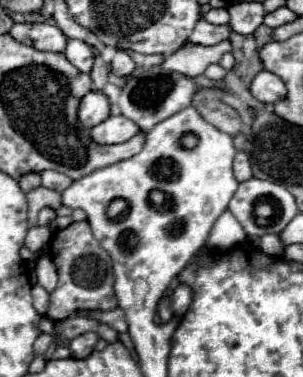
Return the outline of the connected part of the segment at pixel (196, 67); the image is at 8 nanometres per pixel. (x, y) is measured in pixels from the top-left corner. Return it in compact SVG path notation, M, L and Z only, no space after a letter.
M222 41L212 47L204 45L192 45L188 43L186 47L178 49L174 55L170 55L162 67L168 67L168 71L178 71L188 77L198 77L204 73L204 69L212 63L218 63L224 53L230 51L230 41Z

